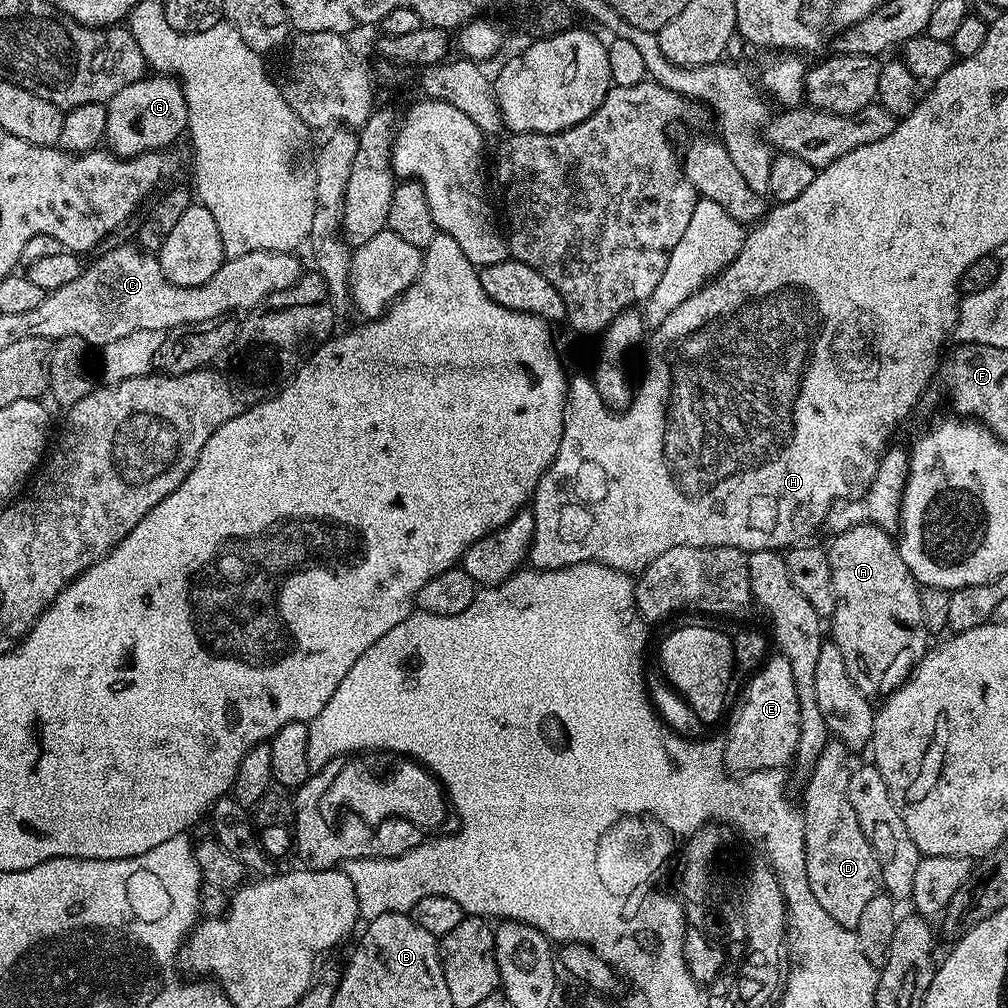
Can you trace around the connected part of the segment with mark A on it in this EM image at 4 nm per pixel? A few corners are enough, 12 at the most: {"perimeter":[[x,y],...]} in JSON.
{"perimeter":[[873,524],[826,544],[831,643],[869,698],[929,651],[921,585]]}

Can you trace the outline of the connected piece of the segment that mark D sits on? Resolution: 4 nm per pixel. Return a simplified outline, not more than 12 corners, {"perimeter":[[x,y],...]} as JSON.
{"perimeter":[[829,739],[807,773],[806,878],[854,930],[881,891],[848,787],[853,753]]}

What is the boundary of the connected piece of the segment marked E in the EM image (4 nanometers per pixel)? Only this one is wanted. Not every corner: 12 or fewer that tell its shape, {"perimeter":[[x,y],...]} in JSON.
{"perimeter":[[772,654],[727,717],[729,773],[796,756],[798,690]]}

